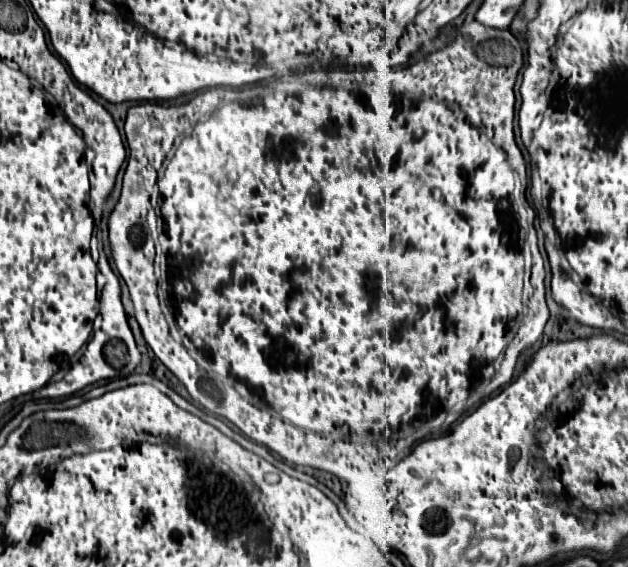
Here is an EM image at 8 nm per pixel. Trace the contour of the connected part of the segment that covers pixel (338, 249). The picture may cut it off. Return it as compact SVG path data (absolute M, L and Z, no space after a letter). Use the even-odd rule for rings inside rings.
M469 22L461 26L457 38L451 40L445 48L405 68L405 84L401 84L401 70L309 70L245 90L207 90L183 106L143 102L129 108L125 136L131 154L123 176L121 198L107 220L113 260L131 292L135 318L141 326L145 342L151 346L155 356L185 384L197 404L217 416L227 418L245 436L277 452L275 454L271 451L271 454L281 462L286 462L287 466L302 473L304 466L319 468L349 482L373 466L387 468L391 460L405 456L417 440L433 432L445 432L469 408L479 404L499 386L511 382L519 354L541 338L543 326L549 318L545 304L544 260L538 249L533 225L536 212L525 198L528 184L526 162L513 136L513 84L521 66L523 52L517 38L509 30L495 30L477 22ZM177 138L181 144L175 150L169 166L165 166L165 172L159 176L163 160L171 152ZM157 180L161 194L159 204L149 210L151 190L155 188ZM521 250L530 252L531 258L533 254L530 290L523 290L525 272Z

